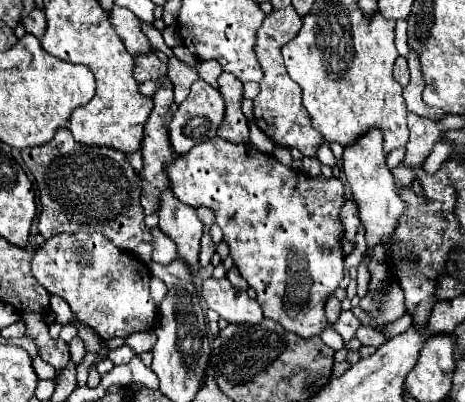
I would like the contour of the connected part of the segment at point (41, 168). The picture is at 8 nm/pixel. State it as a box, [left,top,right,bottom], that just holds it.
[22,127,154,251]

